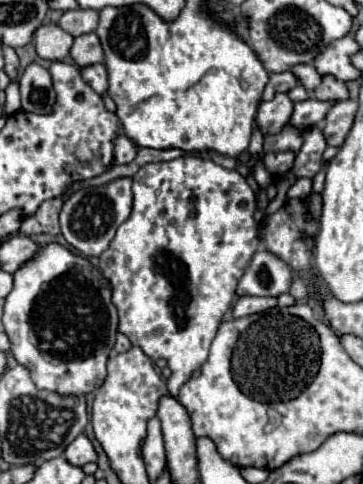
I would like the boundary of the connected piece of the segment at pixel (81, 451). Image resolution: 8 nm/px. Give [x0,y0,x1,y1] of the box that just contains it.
[65,433,97,467]

